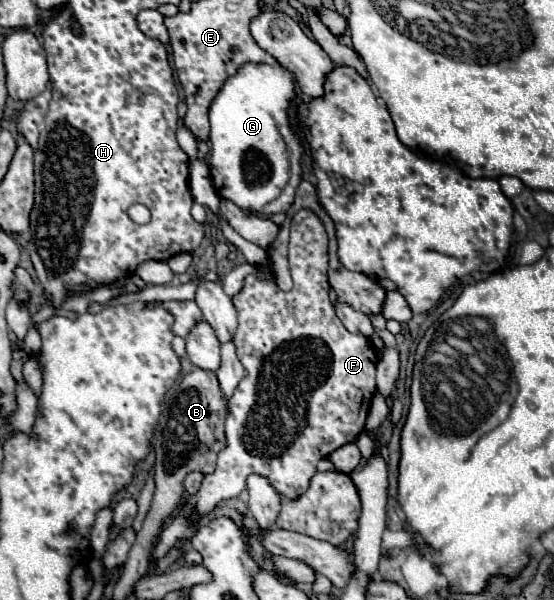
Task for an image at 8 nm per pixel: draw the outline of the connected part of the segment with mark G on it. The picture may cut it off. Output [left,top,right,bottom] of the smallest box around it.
[211,62,303,216]

